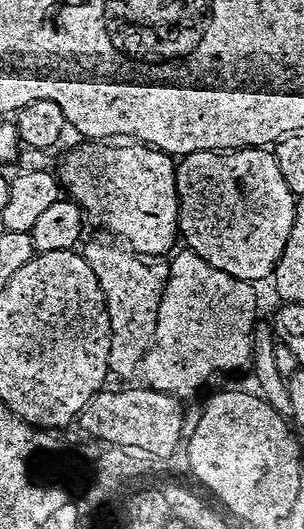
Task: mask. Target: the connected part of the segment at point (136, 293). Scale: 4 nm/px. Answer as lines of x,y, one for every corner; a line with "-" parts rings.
91,240
87,245
84,243
81,255
89,262
93,274
97,274
97,282
101,286
101,294
105,294
105,306
109,310
110,375
127,380
140,371
142,359
153,342
158,306
170,274
170,266
162,256
142,256
122,243
107,240

